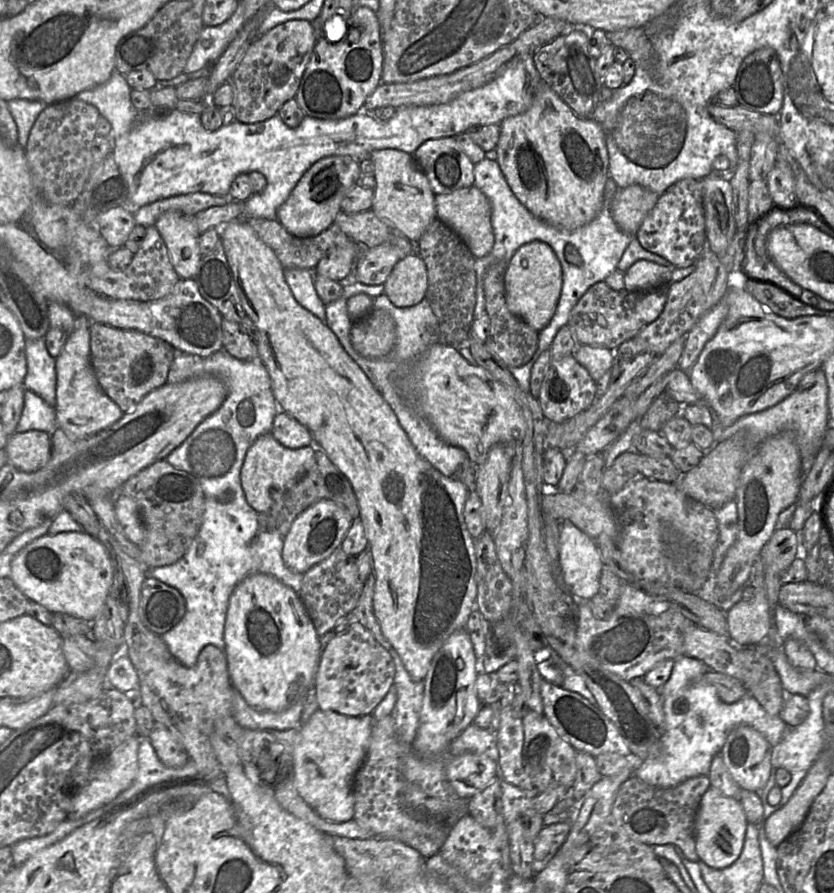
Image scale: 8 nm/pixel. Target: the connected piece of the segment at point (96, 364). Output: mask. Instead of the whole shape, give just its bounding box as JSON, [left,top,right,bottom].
[89,322,178,413]

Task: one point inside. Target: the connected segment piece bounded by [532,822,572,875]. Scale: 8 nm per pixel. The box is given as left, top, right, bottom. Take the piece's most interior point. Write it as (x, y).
(550, 839)

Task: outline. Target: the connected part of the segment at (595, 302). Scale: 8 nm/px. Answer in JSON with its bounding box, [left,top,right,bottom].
[568,281,668,350]

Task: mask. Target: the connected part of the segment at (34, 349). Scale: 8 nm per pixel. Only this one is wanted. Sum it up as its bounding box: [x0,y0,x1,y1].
[25,338,56,406]

